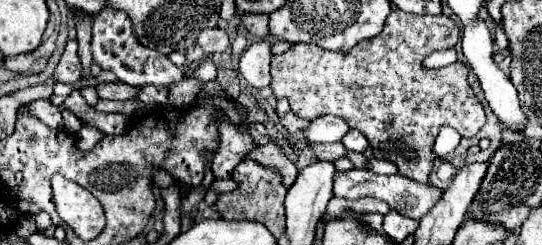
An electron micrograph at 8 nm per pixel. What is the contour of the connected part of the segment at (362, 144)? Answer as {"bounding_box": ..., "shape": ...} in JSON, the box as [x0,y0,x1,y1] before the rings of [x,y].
{"bounding_box":[341,130,367,152],"shape":[[[349,130],[349,132],[343,136],[341,142],[345,144],[345,148],[355,150],[355,152],[363,152],[363,150],[367,148],[367,140],[363,138],[363,134],[361,134],[359,130]]]}

